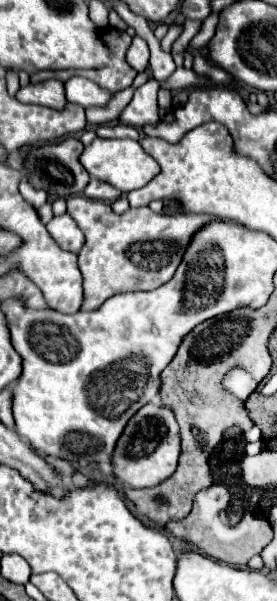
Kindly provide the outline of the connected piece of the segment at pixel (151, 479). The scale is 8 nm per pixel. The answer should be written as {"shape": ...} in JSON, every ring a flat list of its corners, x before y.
{"shape":[[150,402,142,406,128,422,114,450,114,474,120,482,134,488,148,488,164,482,176,472,180,456,180,428,174,412,162,404]]}

